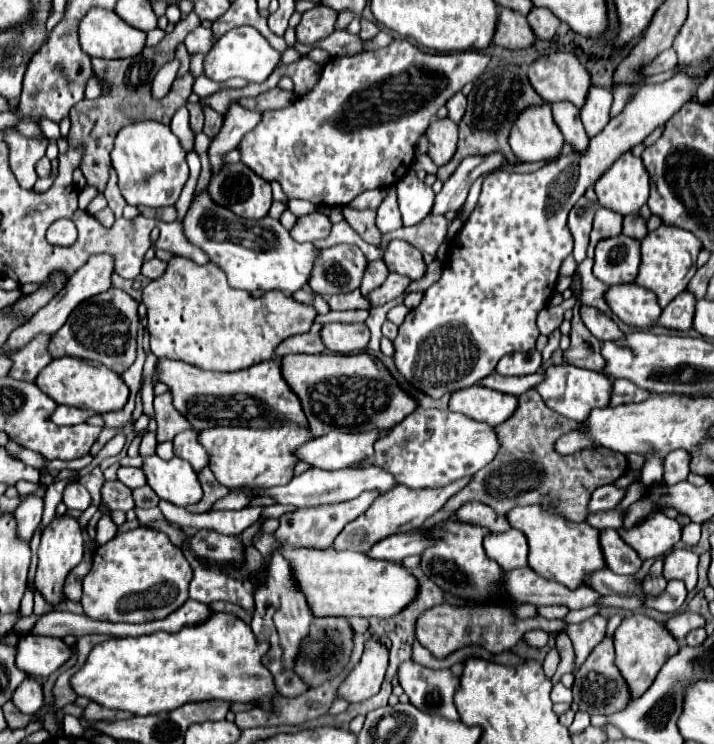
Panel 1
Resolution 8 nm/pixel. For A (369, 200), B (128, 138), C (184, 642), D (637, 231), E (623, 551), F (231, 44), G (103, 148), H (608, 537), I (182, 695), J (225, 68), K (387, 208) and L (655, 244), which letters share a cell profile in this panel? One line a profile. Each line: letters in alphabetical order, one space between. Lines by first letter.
A
B
C I
D
E H
F J
G
K
L

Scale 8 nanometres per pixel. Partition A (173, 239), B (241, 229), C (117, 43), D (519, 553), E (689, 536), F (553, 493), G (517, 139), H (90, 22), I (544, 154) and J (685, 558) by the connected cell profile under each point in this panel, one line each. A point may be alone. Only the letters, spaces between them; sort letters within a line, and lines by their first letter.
A
B
C H
D
E
F
G I
J

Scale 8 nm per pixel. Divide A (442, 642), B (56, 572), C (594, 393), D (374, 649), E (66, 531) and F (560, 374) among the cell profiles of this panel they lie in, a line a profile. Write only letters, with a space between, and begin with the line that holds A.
A
B E
C F
D

